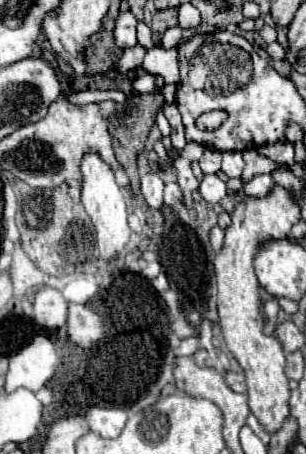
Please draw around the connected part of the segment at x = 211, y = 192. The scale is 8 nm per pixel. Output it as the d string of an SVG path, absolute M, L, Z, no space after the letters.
M204 175L204 179L200 181L200 187L198 187L200 195L204 197L204 201L208 203L218 203L224 195L226 195L226 183L216 175Z

